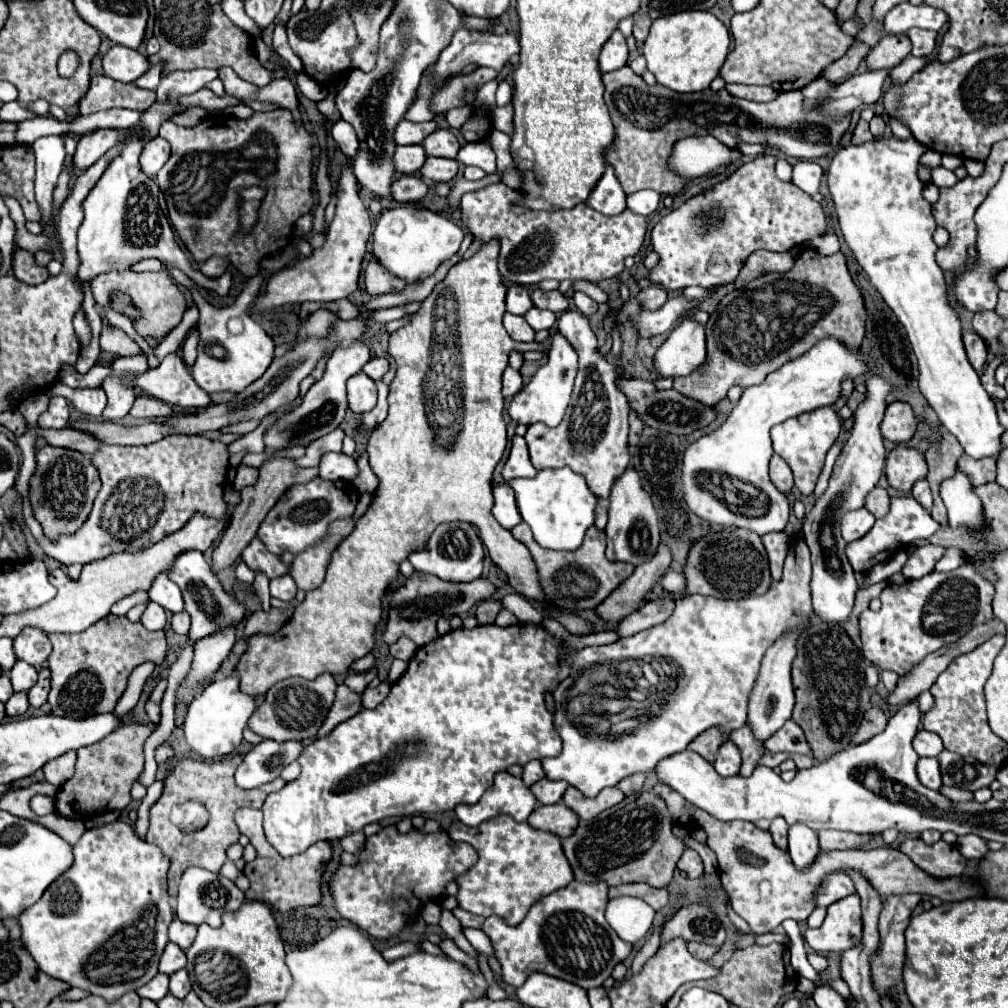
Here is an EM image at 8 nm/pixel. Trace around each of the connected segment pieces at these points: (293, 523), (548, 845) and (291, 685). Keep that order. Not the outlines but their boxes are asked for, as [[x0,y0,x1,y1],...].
[[258,479,358,555],[448,817,574,925],[248,675,336,743]]

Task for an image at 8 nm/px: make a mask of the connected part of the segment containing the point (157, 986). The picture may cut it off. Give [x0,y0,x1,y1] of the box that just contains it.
[138,973,168,1001]

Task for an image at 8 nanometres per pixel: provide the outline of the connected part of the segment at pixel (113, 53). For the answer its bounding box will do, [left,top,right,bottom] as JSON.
[102,45,150,83]

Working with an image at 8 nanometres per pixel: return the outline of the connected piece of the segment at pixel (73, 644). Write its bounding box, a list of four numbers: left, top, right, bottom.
[50,615,168,719]

